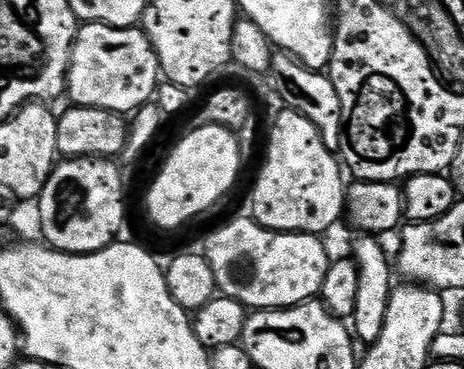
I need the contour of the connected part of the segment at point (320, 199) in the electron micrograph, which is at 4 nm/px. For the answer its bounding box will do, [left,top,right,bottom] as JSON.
[250,107,344,236]

